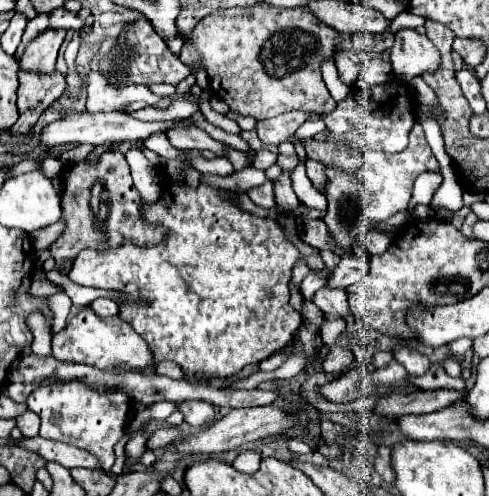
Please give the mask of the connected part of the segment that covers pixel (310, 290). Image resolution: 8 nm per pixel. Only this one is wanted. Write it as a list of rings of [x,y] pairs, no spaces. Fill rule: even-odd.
[[[311,270],[311,272],[303,278],[303,282],[301,282],[301,294],[303,294],[305,300],[311,300],[311,296],[313,296],[319,288],[323,288],[323,286],[325,286],[325,278]]]

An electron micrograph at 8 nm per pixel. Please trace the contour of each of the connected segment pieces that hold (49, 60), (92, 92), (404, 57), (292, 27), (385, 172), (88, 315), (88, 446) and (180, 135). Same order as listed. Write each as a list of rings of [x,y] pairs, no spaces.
[[[47,28],[39,36],[35,36],[23,52],[23,60],[19,62],[21,68],[33,70],[33,72],[47,72],[47,74],[53,72],[57,52],[59,52],[59,46],[61,46],[65,34],[67,34],[67,30],[63,30],[63,28],[59,28],[59,30]]]
[[[91,70],[87,74],[87,112],[89,114],[105,114],[105,112],[115,112],[121,110],[123,106],[143,100],[149,106],[155,106],[163,96],[155,96],[149,86],[123,86],[123,88],[113,88],[107,84],[107,80],[97,72]]]
[[[399,30],[391,46],[391,66],[395,76],[411,80],[427,72],[437,72],[441,68],[441,54],[427,36],[419,36],[415,30]]]
[[[257,4],[253,8],[225,8],[225,10],[215,10],[211,14],[207,14],[191,32],[191,44],[185,44],[185,48],[181,50],[181,60],[191,66],[191,62],[203,62],[203,66],[207,68],[209,72],[209,86],[211,86],[211,92],[213,96],[225,100],[229,104],[231,110],[239,112],[241,116],[251,116],[255,120],[261,120],[261,118],[273,118],[273,116],[279,116],[279,114],[285,114],[285,112],[291,112],[291,110],[305,110],[305,112],[317,112],[317,114],[327,114],[327,112],[333,112],[335,108],[335,100],[329,96],[329,90],[323,82],[323,76],[321,76],[321,60],[323,58],[331,58],[337,50],[337,32],[333,28],[329,28],[327,24],[319,22],[307,8],[271,8],[267,4]]]
[[[415,124],[409,136],[409,146],[399,154],[367,154],[365,164],[357,174],[345,174],[339,172],[339,168],[327,168],[327,184],[323,188],[323,194],[329,200],[325,224],[331,234],[331,238],[337,244],[335,256],[343,258],[345,254],[353,254],[353,246],[363,234],[375,230],[375,226],[387,218],[391,218],[395,212],[403,212],[409,206],[413,182],[419,174],[427,170],[439,170],[439,162],[433,156],[425,132],[421,124]]]
[[[83,308],[69,324],[65,330],[53,336],[53,358],[61,362],[77,362],[77,364],[89,364],[101,370],[113,368],[123,364],[125,368],[131,370],[145,370],[153,368],[155,360],[151,354],[151,348],[147,342],[119,316],[109,316],[107,320],[99,320],[89,308]]]
[[[79,380],[49,382],[41,384],[29,396],[29,410],[39,414],[41,418],[39,436],[59,440],[91,452],[103,464],[103,470],[109,472],[115,464],[113,446],[125,432],[131,400],[125,394],[97,394],[89,384]]]
[[[175,128],[167,138],[179,150],[209,150],[215,156],[225,156],[225,144],[213,140],[201,128],[187,128],[187,132],[183,132],[183,128]]]

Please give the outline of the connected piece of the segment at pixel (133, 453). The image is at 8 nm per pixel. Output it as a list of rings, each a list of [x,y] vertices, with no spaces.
[[[141,428],[141,430],[137,430],[137,432],[133,434],[133,438],[127,442],[125,452],[127,452],[133,460],[139,460],[141,454],[147,450],[147,448],[145,448],[145,442],[147,442],[147,438],[143,436],[143,428]]]

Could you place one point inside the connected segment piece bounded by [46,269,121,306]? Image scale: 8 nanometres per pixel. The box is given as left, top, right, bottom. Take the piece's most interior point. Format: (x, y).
(81, 296)

